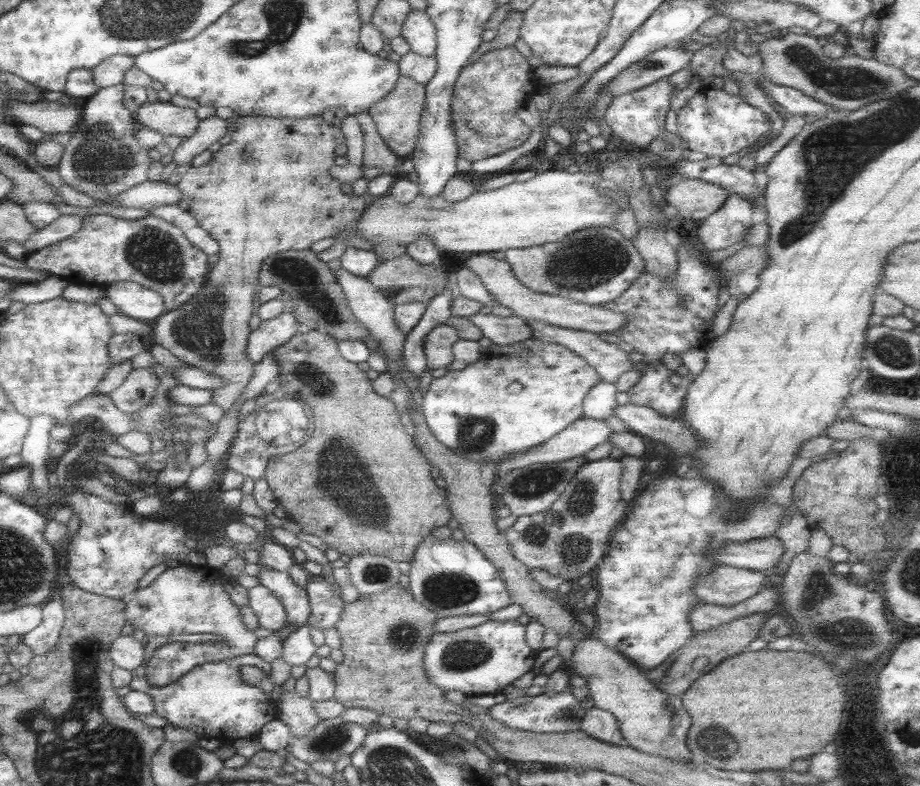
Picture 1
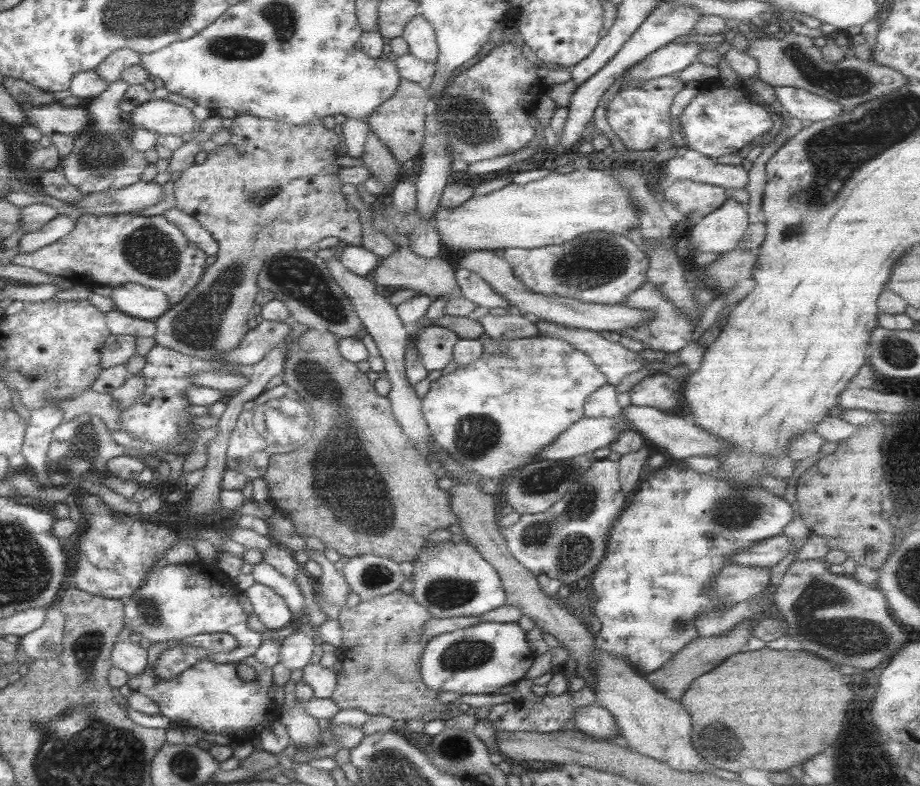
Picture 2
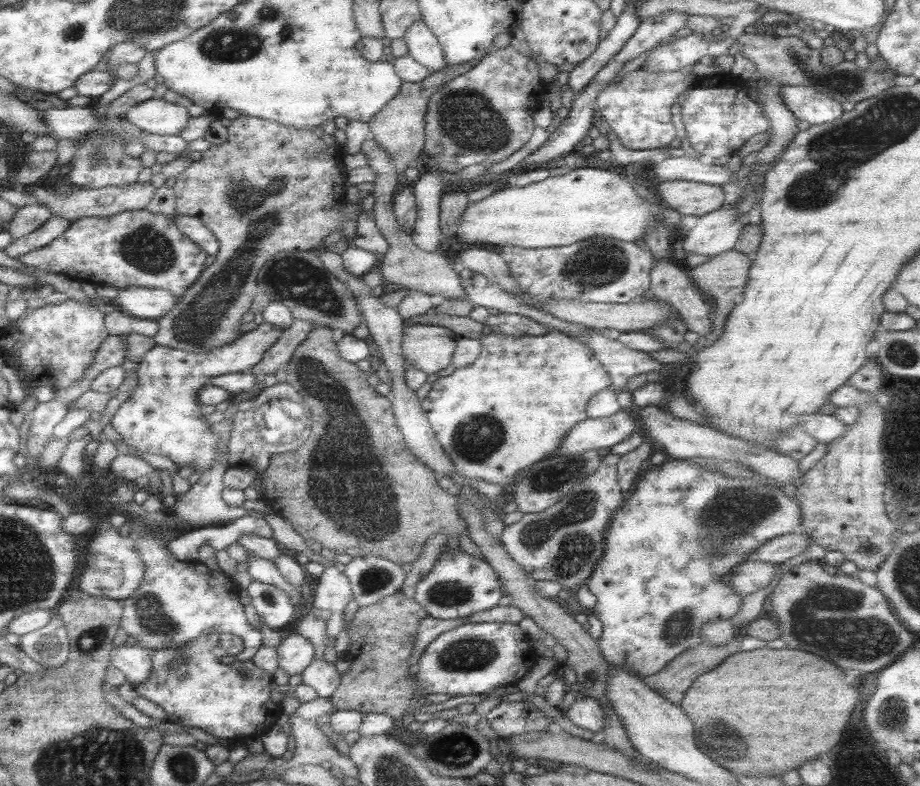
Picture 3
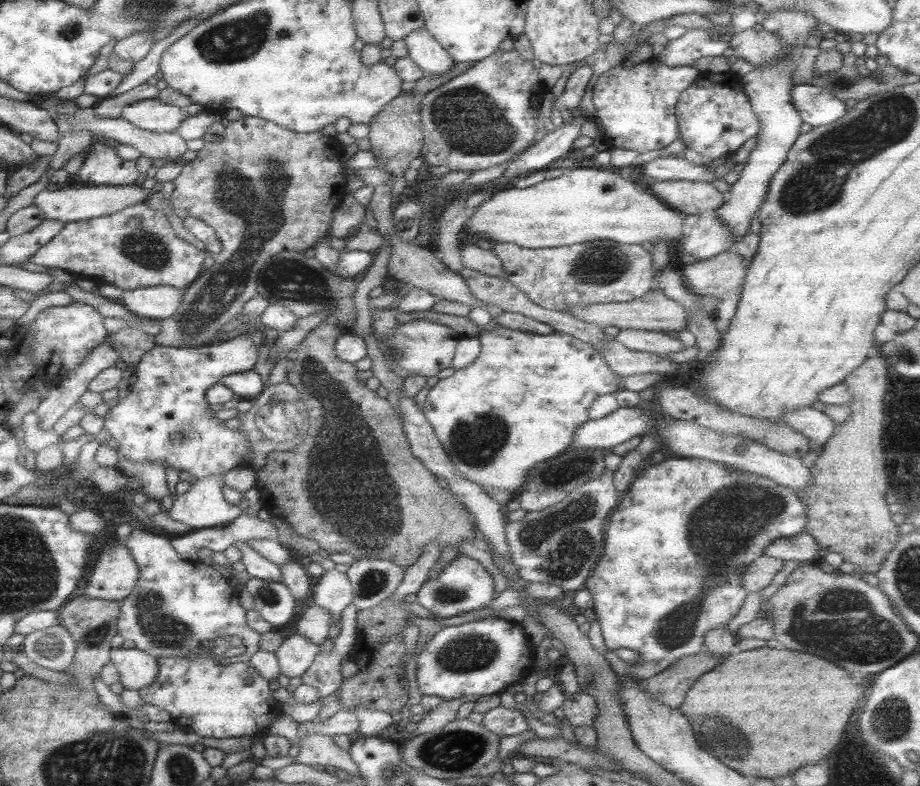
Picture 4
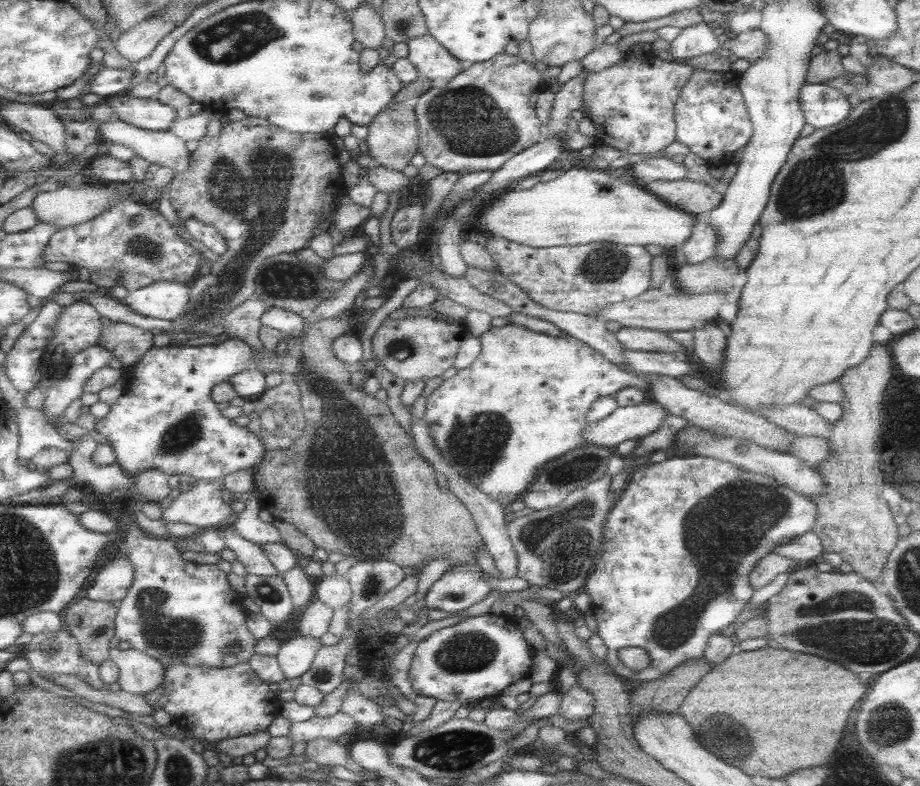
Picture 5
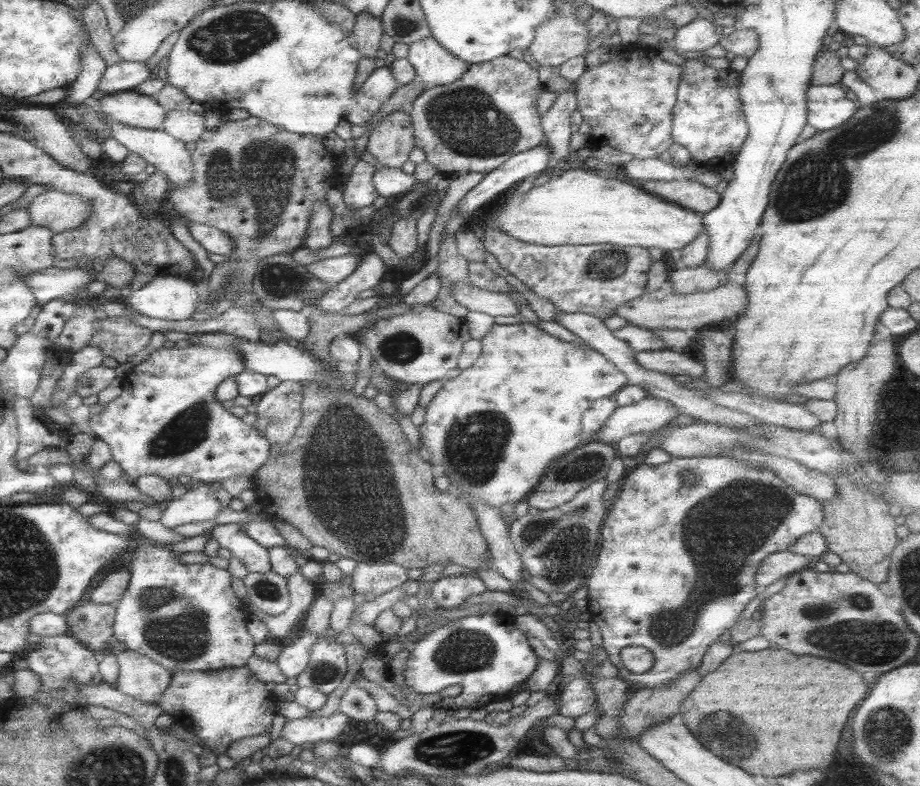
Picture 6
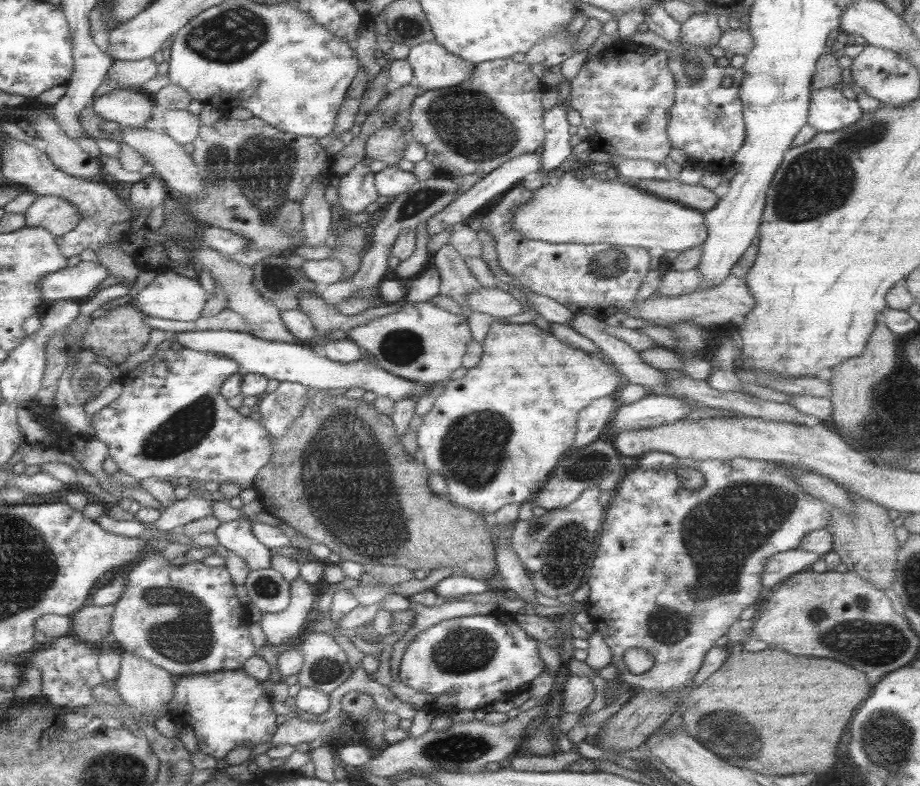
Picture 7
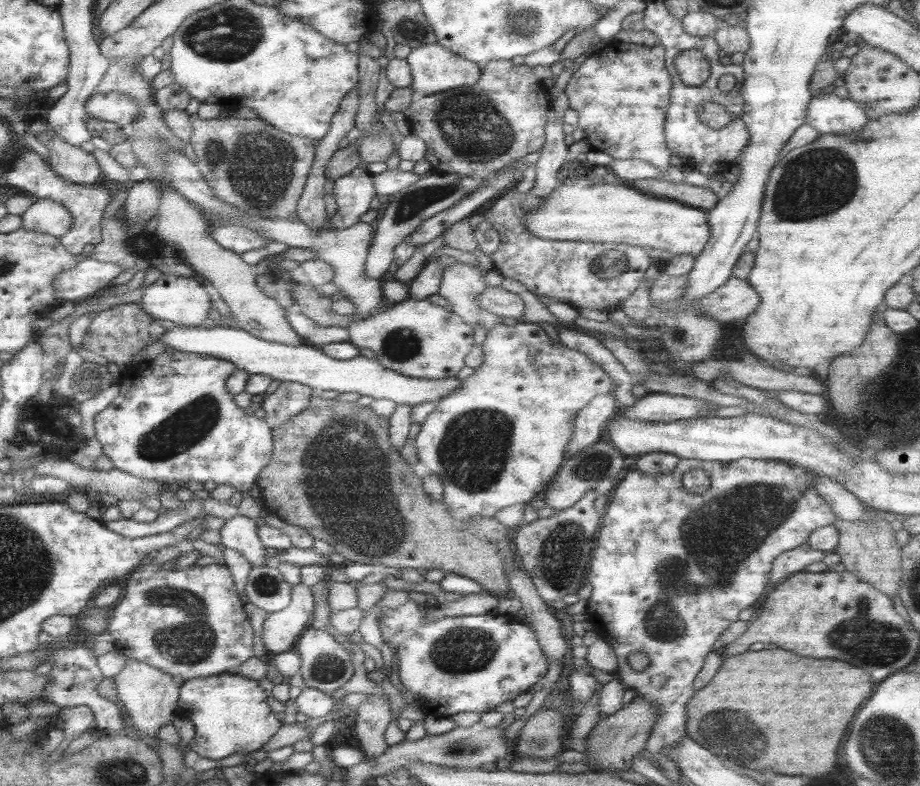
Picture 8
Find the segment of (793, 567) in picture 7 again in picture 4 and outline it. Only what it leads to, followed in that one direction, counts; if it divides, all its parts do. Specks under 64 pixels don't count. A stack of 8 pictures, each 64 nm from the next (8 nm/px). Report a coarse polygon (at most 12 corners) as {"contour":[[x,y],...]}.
{"contour":[[762,555],[744,569],[742,589],[762,591],[784,562]]}

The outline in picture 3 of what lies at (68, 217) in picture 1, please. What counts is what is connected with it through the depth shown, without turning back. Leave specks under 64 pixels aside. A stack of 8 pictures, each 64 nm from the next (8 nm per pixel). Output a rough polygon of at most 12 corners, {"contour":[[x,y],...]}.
{"contour":[[52,216],[26,236],[4,250],[19,259],[50,245],[70,226],[64,217]]}

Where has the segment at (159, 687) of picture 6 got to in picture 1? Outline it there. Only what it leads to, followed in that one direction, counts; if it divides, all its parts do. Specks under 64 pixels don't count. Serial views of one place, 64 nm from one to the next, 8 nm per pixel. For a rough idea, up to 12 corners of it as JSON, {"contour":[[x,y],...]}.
{"contour":[[120,636],[108,652],[115,667],[144,665],[144,641]]}

